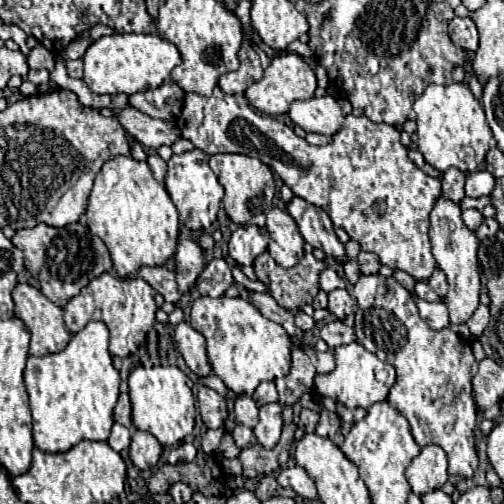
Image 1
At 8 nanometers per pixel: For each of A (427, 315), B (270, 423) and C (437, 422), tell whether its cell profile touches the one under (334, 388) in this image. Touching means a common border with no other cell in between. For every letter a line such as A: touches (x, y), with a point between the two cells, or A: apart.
A: apart
B: apart
C: touches (382, 360)

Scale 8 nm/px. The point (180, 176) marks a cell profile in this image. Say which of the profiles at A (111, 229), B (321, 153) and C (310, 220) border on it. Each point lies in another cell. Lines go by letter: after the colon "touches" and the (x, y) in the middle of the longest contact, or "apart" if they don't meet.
A: touches (173, 204)
B: touches (203, 151)
C: apart

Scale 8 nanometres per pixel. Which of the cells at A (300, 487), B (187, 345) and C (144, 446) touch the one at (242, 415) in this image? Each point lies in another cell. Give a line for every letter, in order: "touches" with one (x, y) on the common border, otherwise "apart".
A: apart
B: apart
C: apart

